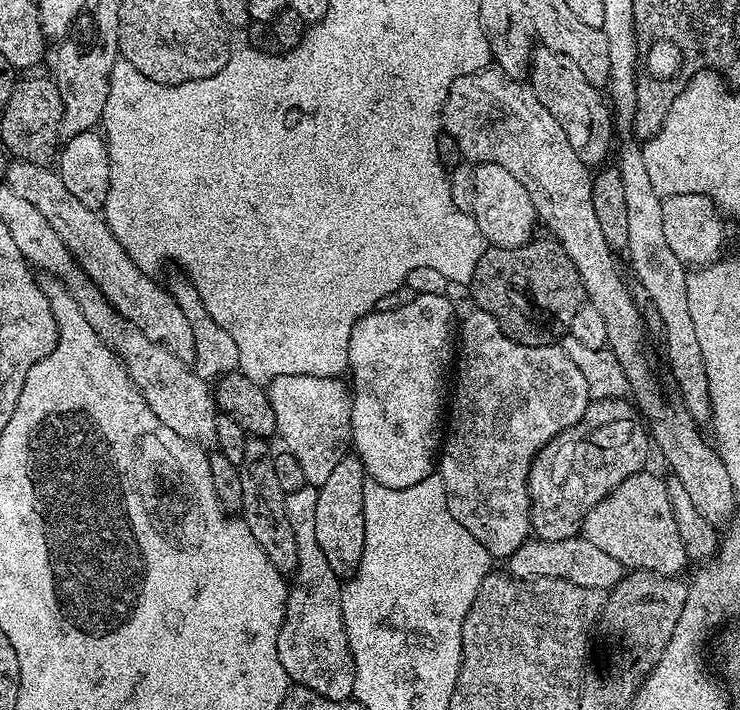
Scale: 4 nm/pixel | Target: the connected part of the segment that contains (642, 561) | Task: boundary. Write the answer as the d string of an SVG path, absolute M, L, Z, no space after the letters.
M651 470L636 472L626 478L609 496L602 498L598 506L591 508L584 516L582 538L600 547L605 554L618 558L626 570L676 578L690 564L678 534L678 522L674 522L668 485Z

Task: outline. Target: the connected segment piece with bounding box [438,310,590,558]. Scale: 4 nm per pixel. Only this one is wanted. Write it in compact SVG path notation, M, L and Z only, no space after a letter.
M472 310L462 320L458 324L458 355L454 360L456 397L453 400L451 397L450 411L446 416L446 431L438 452L438 474L446 486L450 514L454 514L456 521L486 546L492 557L507 558L526 539L526 512L520 509L520 499L526 496L526 477L532 459L559 432L574 426L584 417L590 397L582 370L570 362L563 347L520 344L510 339L488 312Z

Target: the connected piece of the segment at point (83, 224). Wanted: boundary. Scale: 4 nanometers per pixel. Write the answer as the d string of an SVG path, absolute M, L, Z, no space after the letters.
M13 159L8 165L6 183L25 202L31 202L42 213L42 218L50 222L50 226L54 226L58 236L72 251L81 273L104 293L105 300L119 315L139 332L146 334L146 338L173 352L178 359L195 361L194 330L190 330L190 322L186 322L186 314L182 314L178 302L174 302L171 291L165 285L163 288L155 284L152 281L155 279L133 262L122 242L114 238L103 215L95 208L82 206L82 202L78 202L78 198L66 190L66 182L62 182L59 171L42 164Z

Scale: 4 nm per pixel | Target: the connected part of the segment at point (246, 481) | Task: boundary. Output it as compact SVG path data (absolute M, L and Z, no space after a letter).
M249 436L246 442L246 454L240 463L242 478L242 502L238 509L242 514L242 522L250 526L250 534L270 558L270 562L282 574L295 573L298 566L298 542L294 534L294 526L290 526L290 518L286 518L285 493L278 478L274 474L273 453L268 452L269 441L259 436Z

